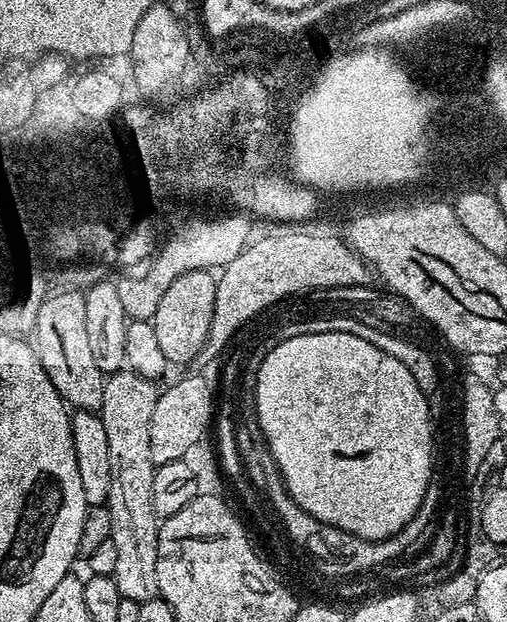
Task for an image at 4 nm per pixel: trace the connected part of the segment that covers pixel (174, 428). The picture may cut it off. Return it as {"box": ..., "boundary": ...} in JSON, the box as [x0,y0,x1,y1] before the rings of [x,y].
{"box":[148,377,216,467],"boundary":[[[186,377],[167,389],[163,388],[152,411],[152,423],[148,423],[148,448],[152,451],[152,463],[157,467],[183,460],[187,456],[186,452],[208,433],[215,416],[216,389],[204,378]]]}

